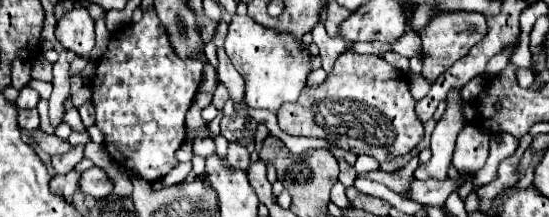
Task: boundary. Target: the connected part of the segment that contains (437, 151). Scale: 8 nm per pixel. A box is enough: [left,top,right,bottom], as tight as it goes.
[415,90,465,180]

